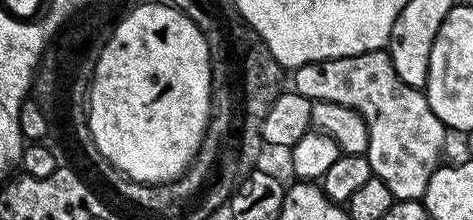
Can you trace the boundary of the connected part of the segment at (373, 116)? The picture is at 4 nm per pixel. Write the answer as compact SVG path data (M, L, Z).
M385 49L300 65L292 70L291 85L309 101L343 103L343 107L351 107L367 123L367 156L373 176L387 183L397 201L424 198L427 183L431 183L431 175L439 167L437 160L445 149L447 130L439 115L431 111L424 92L407 87L407 83L399 79L399 71L395 71L395 63L391 63L391 55Z

